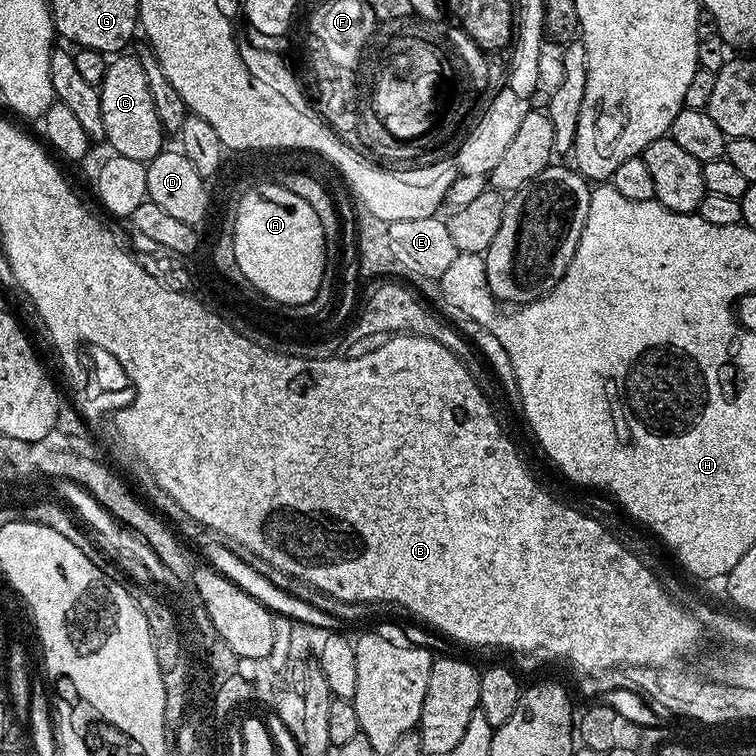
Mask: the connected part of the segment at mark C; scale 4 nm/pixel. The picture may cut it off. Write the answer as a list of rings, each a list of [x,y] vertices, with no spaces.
[[[120,54],[108,60],[108,69],[98,85],[102,104],[103,139],[108,140],[111,151],[118,156],[138,159],[143,162],[154,159],[165,147],[166,133],[160,125],[158,110],[154,110],[154,98],[150,98],[150,82],[146,82],[146,70],[142,70],[139,59],[135,55]]]

